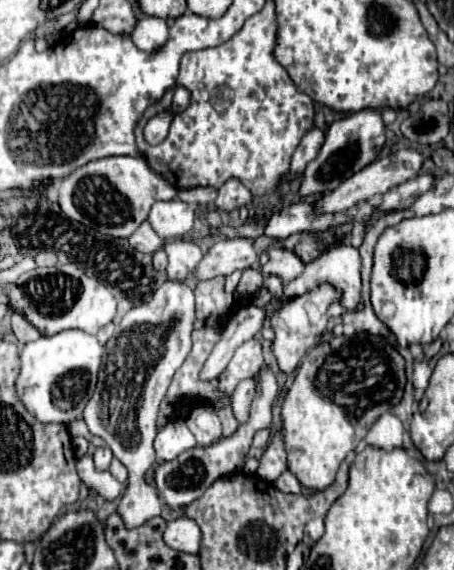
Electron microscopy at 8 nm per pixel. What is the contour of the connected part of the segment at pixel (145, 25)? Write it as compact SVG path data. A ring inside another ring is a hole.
M143 16L141 20L137 20L135 30L131 32L133 44L139 50L145 52L153 52L157 48L161 48L167 40L167 24L163 18L157 16Z

